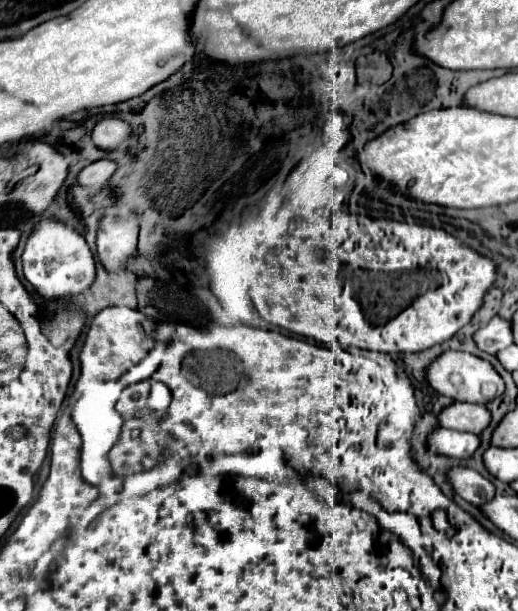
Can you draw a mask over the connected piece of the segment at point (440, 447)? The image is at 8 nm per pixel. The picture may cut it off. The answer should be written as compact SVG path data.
M437 429L429 437L429 449L439 455L447 455L453 459L471 459L477 447L481 445L481 439L473 433L461 433L451 429Z

